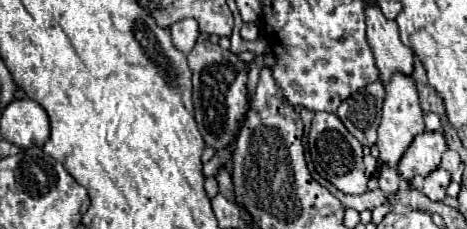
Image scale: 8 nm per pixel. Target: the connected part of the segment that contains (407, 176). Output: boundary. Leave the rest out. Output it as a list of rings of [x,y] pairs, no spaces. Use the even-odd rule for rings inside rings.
[[[441,130],[419,134],[405,150],[403,158],[399,160],[399,166],[397,166],[399,178],[409,182],[415,176],[427,176],[439,166],[445,150],[447,150],[447,144]]]

